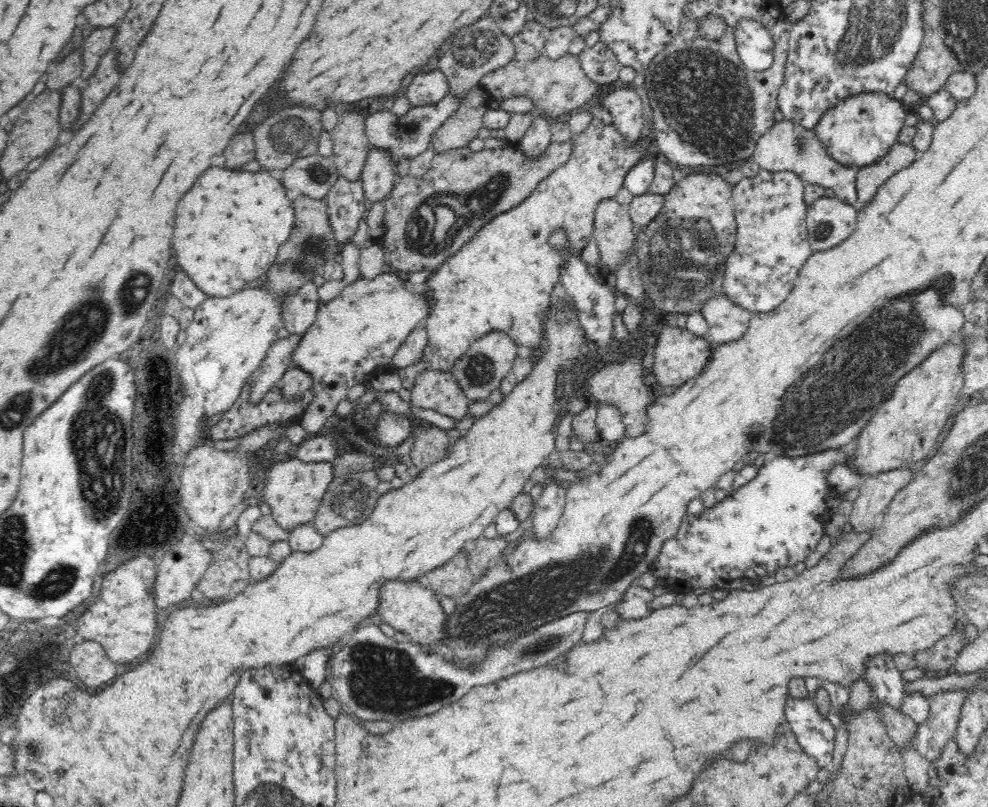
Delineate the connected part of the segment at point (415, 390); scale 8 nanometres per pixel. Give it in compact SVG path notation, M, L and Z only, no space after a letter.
M422 371L414 381L411 388L411 406L416 408L428 408L428 410L436 410L444 416L450 416L452 420L458 422L467 415L470 401L463 395L461 388L458 386L456 379L451 375L450 371Z

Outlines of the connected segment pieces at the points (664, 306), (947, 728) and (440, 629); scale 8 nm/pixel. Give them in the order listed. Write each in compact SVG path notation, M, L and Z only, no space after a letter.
M690 173L686 175L678 183L675 183L674 188L665 194L665 203L662 210L656 215L656 218L649 222L644 227L636 228L636 242L635 242L635 255L639 260L639 269L641 277L643 278L643 285L647 296L654 302L658 309L670 313L690 314L694 311L698 312L701 310L704 302L712 299L722 292L722 281L725 275L725 261L728 258L732 258L732 251L736 244L736 228L737 224L735 221L735 202L733 199L733 186L724 181L723 177L716 173Z
M972 689L950 690L934 694L929 700L930 714L926 722L918 725L910 746L928 761L940 758L946 742L955 738L962 704Z
M421 579L406 582L388 580L380 588L380 604L377 611L382 622L409 636L412 643L434 648L441 646L444 638L448 636L446 625L448 617L440 605L439 597Z

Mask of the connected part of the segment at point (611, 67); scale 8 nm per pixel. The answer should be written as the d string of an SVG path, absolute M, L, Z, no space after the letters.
M602 41L592 48L586 47L578 58L584 73L599 86L619 80L619 73L624 68L616 54Z

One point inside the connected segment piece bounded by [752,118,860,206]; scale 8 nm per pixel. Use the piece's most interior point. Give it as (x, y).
(788, 146)

